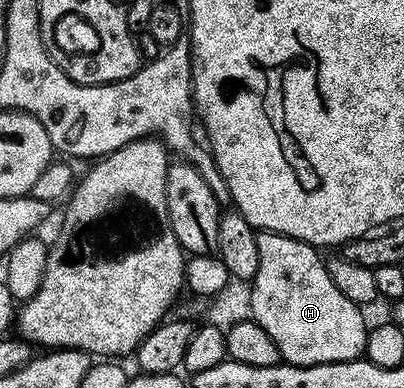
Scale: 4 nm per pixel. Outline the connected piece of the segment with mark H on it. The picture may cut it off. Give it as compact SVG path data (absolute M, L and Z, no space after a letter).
M266 231L256 232L257 247L259 248L259 266L257 267L257 275L254 281L250 282L252 295L251 317L260 325L265 327L265 331L269 331L269 335L273 339L273 343L277 343L279 348L279 356L288 365L331 365L335 361L358 361L364 356L367 348L367 330L369 321L363 318L364 310L360 306L355 305L349 299L345 299L345 295L341 295L341 291L337 291L337 283L333 283L333 279L329 275L324 258L319 258L320 250L314 245L298 241L292 237L286 237L280 233L269 233Z

